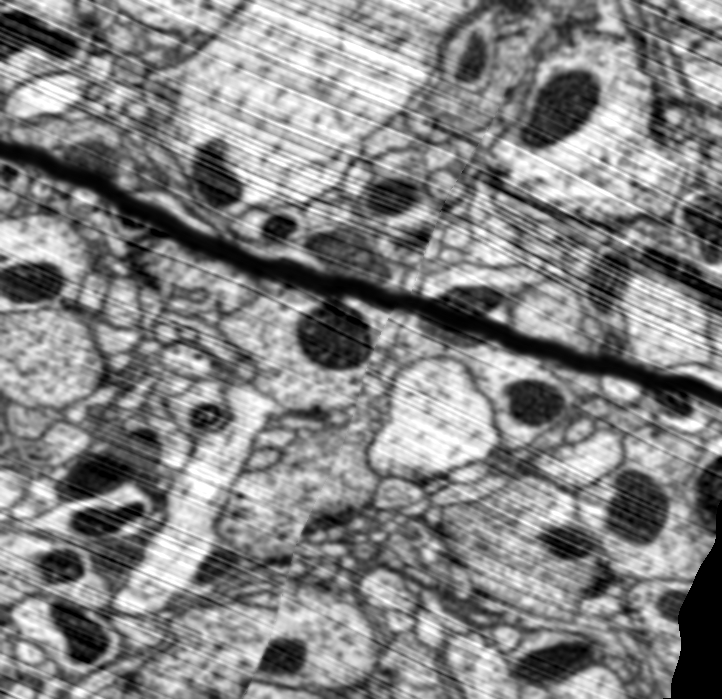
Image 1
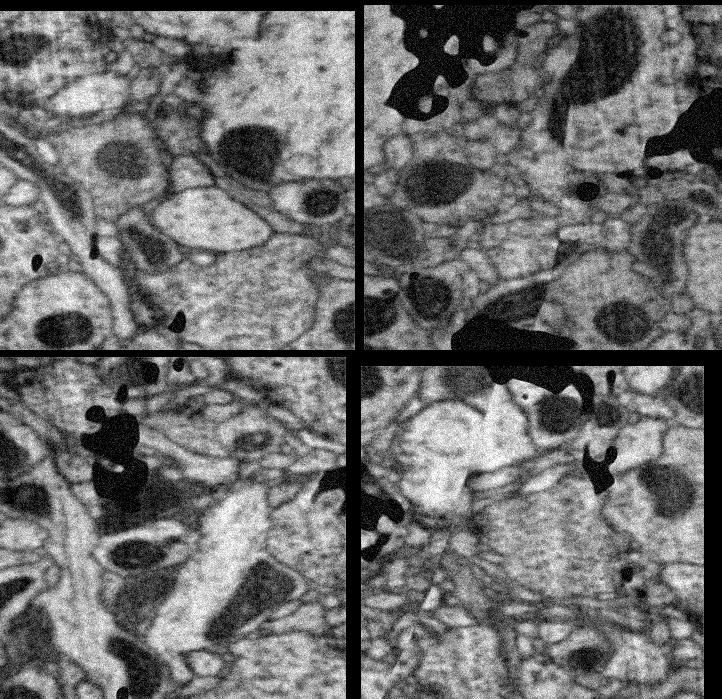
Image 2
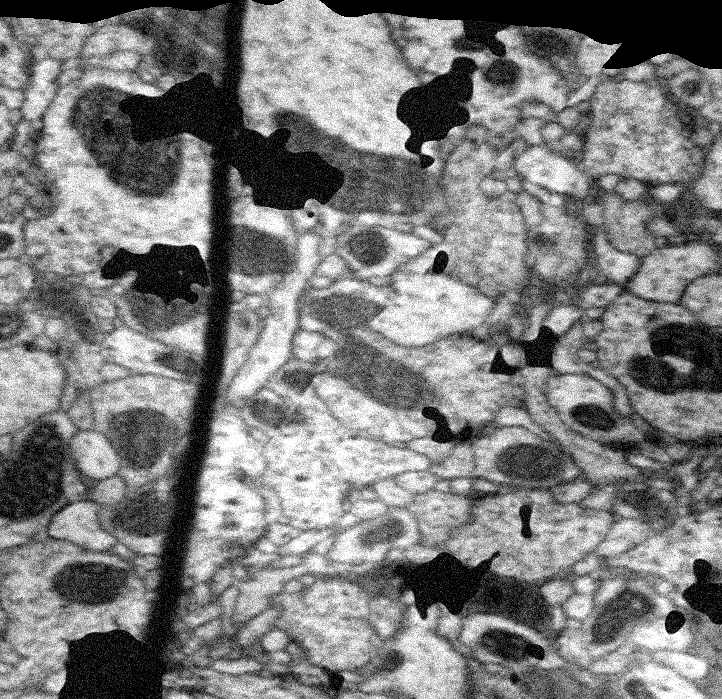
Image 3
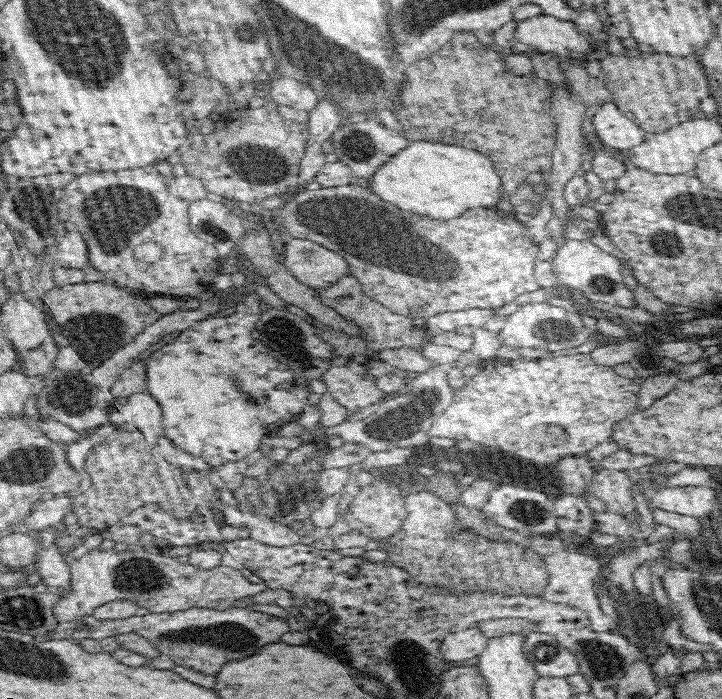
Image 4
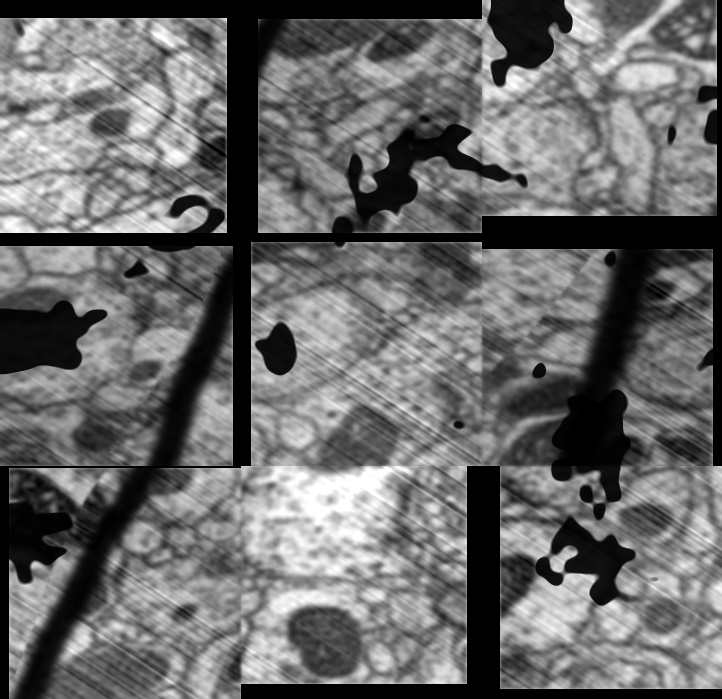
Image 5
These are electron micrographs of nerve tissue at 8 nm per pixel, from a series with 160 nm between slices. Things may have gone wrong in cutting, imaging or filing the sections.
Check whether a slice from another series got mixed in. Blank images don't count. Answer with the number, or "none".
none

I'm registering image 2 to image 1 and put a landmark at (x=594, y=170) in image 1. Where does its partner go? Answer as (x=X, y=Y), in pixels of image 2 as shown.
(x=636, y=125)

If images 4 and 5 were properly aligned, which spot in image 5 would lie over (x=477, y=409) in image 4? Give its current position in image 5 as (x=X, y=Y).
(x=226, y=424)

